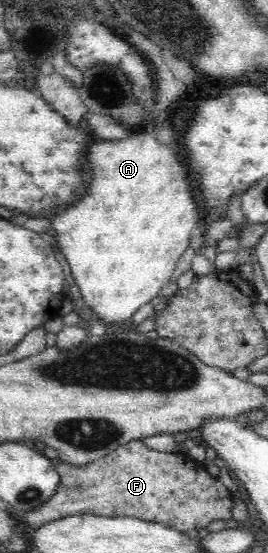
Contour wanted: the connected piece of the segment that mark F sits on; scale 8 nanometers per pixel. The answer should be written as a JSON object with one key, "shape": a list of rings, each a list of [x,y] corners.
{"shape":[[[134,440],[119,445],[108,455],[95,459],[88,465],[76,467],[59,460],[55,463],[56,472],[60,474],[60,485],[44,505],[34,511],[18,512],[20,521],[31,528],[40,528],[53,520],[78,514],[94,514],[108,518],[130,517],[143,521],[162,523],[166,527],[186,533],[190,529],[206,529],[212,521],[222,519],[228,522],[233,519],[232,499],[230,492],[218,478],[208,474],[204,464],[190,458],[188,453],[156,451],[144,444],[143,440]]]}

